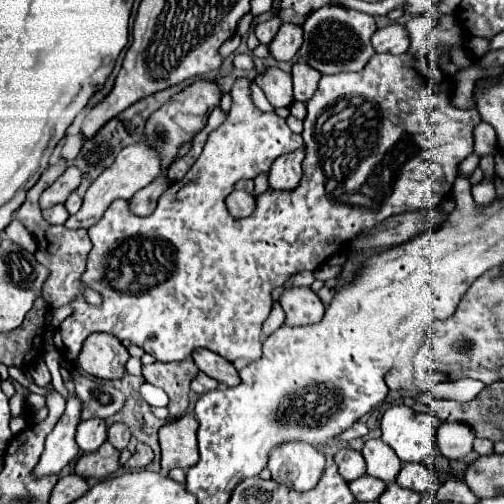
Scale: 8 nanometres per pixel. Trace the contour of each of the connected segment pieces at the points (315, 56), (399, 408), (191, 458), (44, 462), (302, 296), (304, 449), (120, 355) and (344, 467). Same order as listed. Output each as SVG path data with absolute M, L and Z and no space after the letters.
M329 3L305 19L305 41L299 49L299 55L301 59L305 59L305 63L309 63L323 75L333 75L341 71L361 71L375 53L371 47L371 35L375 33L375 29L377 27L371 15L341 7L337 3Z
M395 405L391 409L385 411L385 415L381 417L381 441L387 443L397 457L403 463L411 463L411 461L423 461L435 447L437 447L437 429L439 429L439 419L431 413L417 413L407 405Z
M183 415L177 421L171 421L159 429L161 443L161 473L167 473L173 467L187 471L199 461L197 447L197 429L199 423L193 415Z
M73 395L71 399L67 399L67 407L61 419L45 439L45 449L39 457L39 465L33 469L33 477L41 479L57 475L69 461L77 457L79 447L75 443L75 427L79 425L79 411L81 401Z
M291 287L281 295L281 307L285 311L287 325L311 325L319 323L325 315L325 305L311 287Z
M293 441L273 449L267 467L277 483L295 491L309 491L325 471L325 457L313 445Z
M93 333L85 339L77 365L99 379L121 379L129 359L123 343L109 333Z
M341 449L335 453L335 463L339 467L339 475L345 481L353 481L361 475L365 475L365 461L363 455L355 449Z

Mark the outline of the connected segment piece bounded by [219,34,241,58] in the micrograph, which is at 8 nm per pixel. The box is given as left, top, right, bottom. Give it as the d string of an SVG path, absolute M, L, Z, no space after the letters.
M238 34L233 35L231 39L228 39L223 43L223 45L219 49L219 54L226 58L230 54L232 54L241 44L241 37Z

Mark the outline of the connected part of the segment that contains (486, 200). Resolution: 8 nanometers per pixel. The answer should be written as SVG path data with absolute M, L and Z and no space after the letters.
M481 181L479 185L473 187L473 199L477 205L489 205L495 199L495 187L493 181Z

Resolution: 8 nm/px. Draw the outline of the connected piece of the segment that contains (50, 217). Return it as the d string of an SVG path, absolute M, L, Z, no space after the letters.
M53 205L49 209L43 209L43 217L45 217L45 221L49 221L53 225L63 225L67 221L69 213L67 213L65 205Z

